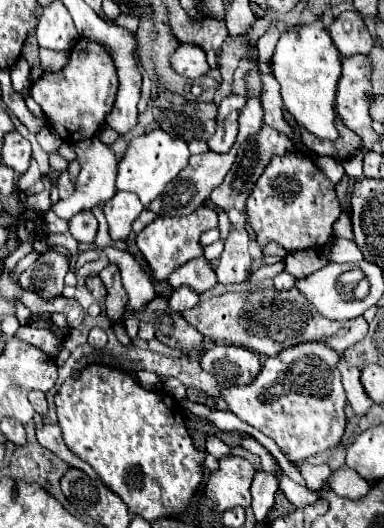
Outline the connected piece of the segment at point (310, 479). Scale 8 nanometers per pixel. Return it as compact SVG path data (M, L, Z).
M300 461L296 463L295 466L297 469L300 469L300 473L304 475L306 485L308 485L310 489L320 489L320 487L322 487L322 481L332 475L332 469L330 469L326 463L322 463L322 465L308 465L308 463Z

